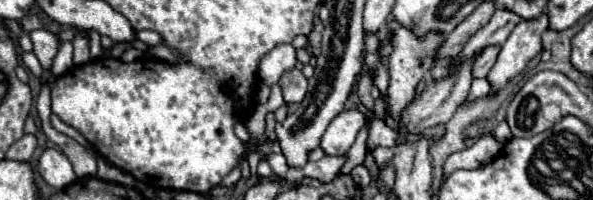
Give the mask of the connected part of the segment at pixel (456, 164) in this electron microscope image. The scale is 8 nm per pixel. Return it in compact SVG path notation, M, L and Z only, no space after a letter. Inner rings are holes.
M483 136L471 148L467 148L463 152L455 152L455 156L447 158L447 164L445 164L447 176L459 168L467 168L467 170L481 168L481 166L489 164L491 160L495 160L495 156L499 156L501 150L503 150L503 146L495 138Z

